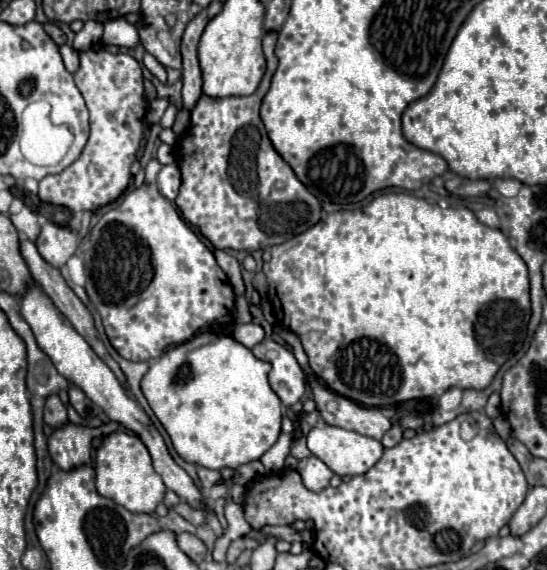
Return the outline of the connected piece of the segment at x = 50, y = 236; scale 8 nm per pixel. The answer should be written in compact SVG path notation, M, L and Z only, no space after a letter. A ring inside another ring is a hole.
M48 222L42 226L42 232L36 240L40 256L60 268L66 264L66 260L76 252L78 242L76 242L76 232L70 226L60 226L54 222Z

